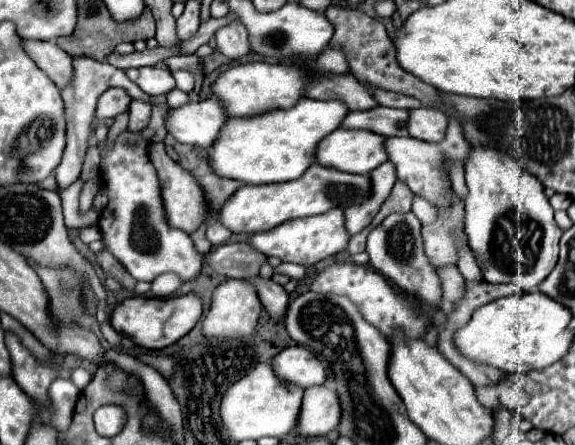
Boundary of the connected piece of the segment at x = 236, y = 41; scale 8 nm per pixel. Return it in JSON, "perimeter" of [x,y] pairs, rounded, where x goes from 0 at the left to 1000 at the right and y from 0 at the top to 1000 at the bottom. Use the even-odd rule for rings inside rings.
{"perimeter":[[[417,45],[383,63],[376,72],[376,99],[379,112],[397,130],[397,135],[417,135],[435,117],[431,108],[431,72]]]}

